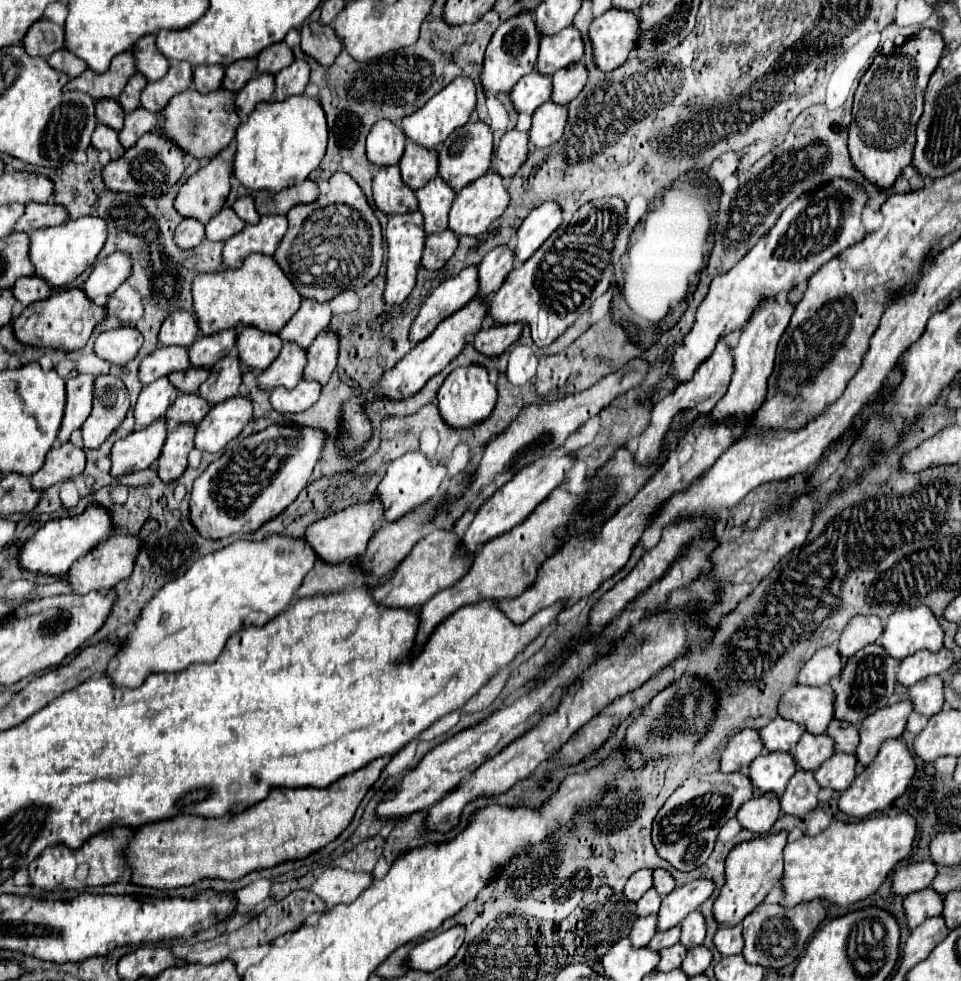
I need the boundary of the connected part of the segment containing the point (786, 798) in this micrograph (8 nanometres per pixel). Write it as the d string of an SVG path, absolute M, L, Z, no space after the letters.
M798 769L786 791L780 795L780 807L784 815L792 817L804 817L806 813L814 811L818 807L818 783L812 777L812 771L802 771Z

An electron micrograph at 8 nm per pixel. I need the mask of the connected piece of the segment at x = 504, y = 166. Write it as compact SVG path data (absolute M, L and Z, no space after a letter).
M516 129L506 131L498 149L492 155L492 169L500 173L500 177L512 177L522 161L528 155L528 133L520 133Z

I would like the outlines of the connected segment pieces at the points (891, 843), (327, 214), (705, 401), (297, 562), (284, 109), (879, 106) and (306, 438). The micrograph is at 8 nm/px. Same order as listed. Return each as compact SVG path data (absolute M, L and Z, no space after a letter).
M908 813L894 817L868 817L858 823L832 821L832 825L816 837L800 837L784 847L784 899L780 905L796 907L812 899L828 899L840 907L870 897L888 877L898 861L910 851L916 837L916 821Z
M334 173L330 177L330 191L326 195L318 197L314 203L292 207L286 213L286 219L288 219L288 231L274 253L274 261L280 265L286 277L294 283L302 299L314 299L318 303L324 303L340 295L342 291L356 291L364 287L368 281L372 281L378 275L382 257L384 257L384 241L382 241L380 223L374 217L374 209L368 205L362 189L356 185L356 181L350 175Z
M720 339L716 349L714 349L714 353L696 369L692 381L680 383L676 391L672 391L670 395L666 395L662 401L658 401L654 405L652 415L650 415L650 423L648 423L646 431L640 435L638 449L634 451L634 461L638 461L638 465L654 465L658 461L658 457L662 455L662 449L664 449L664 443L666 443L666 435L672 429L674 417L682 411L682 429L688 429L696 417L708 415L714 409L714 405L720 401L720 397L726 393L730 377L732 377L732 371L734 371L732 351L726 347L724 339Z
M272 535L260 543L236 541L198 559L182 577L166 583L142 607L132 631L120 641L116 669L106 671L106 675L114 681L114 687L132 689L140 687L150 673L176 673L192 663L212 663L222 653L230 635L250 623L264 625L282 613L294 601L294 593L302 585L304 575L314 567L314 561L314 551L302 539L286 539L280 535Z
M288 97L282 103L260 103L236 129L236 155L232 175L250 191L278 193L306 181L326 153L326 115L314 97Z
M922 29L916 37L908 39L898 53L876 55L860 79L854 95L848 149L856 171L878 189L890 189L902 169L912 161L916 123L924 109L924 91L942 53L944 41L940 33Z
M270 425L268 429L250 435L246 439L230 443L224 453L212 461L206 471L194 481L190 491L190 523L202 533L202 537L224 539L232 533L254 533L264 523L276 519L308 485L314 465L320 459L324 447L324 435L310 427Z

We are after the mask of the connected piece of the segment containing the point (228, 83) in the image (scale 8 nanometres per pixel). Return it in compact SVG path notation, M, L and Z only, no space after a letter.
M246 59L246 61L238 61L234 65L228 65L224 81L222 81L222 89L238 91L246 85L246 81L252 79L254 73L256 73L256 59Z

